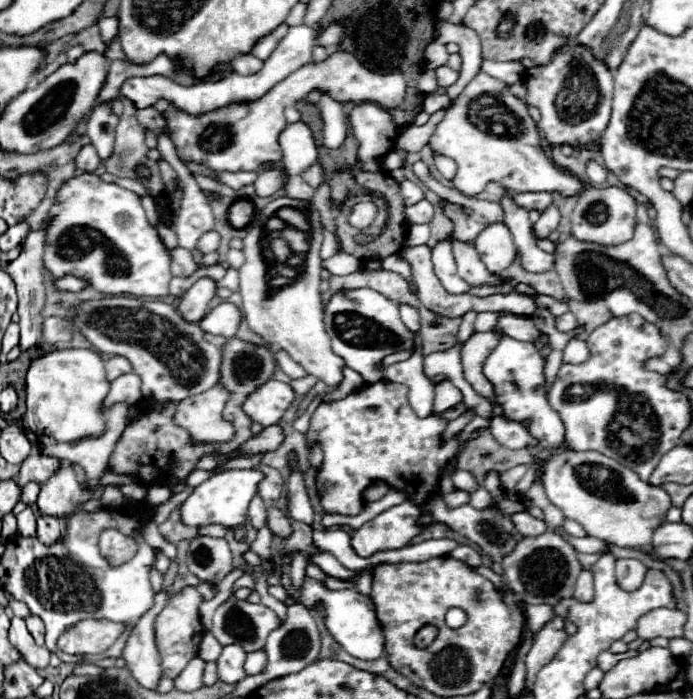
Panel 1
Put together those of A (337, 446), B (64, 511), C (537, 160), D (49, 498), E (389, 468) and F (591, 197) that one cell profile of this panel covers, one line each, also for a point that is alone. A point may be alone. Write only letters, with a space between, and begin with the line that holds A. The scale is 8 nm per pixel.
A E
B D
C
F

